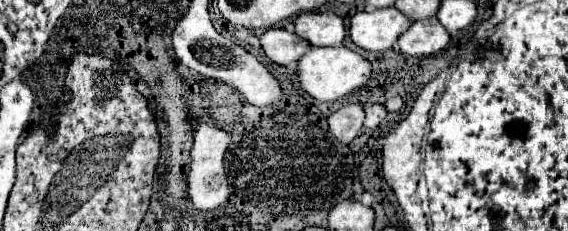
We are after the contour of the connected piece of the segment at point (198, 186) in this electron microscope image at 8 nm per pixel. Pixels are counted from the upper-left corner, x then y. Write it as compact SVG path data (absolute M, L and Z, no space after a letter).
M209 122L199 124L199 128L195 132L195 144L191 150L193 164L191 164L191 174L189 174L189 198L199 212L211 212L211 210L223 206L229 200L229 196L233 194L227 174L225 174L225 152L229 148L229 144L231 144L231 132L215 126L215 124L209 124Z

